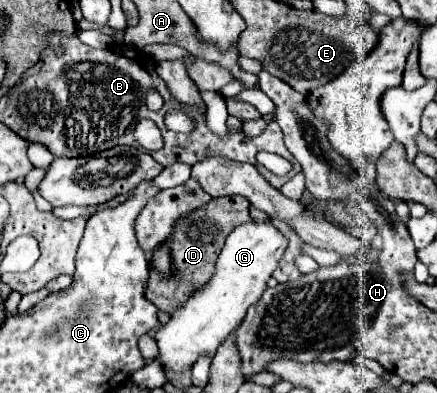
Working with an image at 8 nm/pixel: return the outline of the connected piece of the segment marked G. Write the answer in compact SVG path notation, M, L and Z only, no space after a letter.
M270 218L264 222L248 222L248 224L240 224L238 228L234 228L234 232L226 238L226 244L216 260L216 270L212 274L212 278L206 282L206 286L202 290L198 290L196 294L192 294L180 308L176 308L168 320L168 324L160 326L158 332L154 334L154 340L158 344L158 362L162 364L162 368L168 372L186 372L190 370L196 360L200 356L214 356L218 346L228 338L228 334L232 334L240 322L246 316L246 310L256 304L262 296L262 292L266 290L266 282L272 276L272 272L276 270L282 254L286 248L286 238L270 224Z

